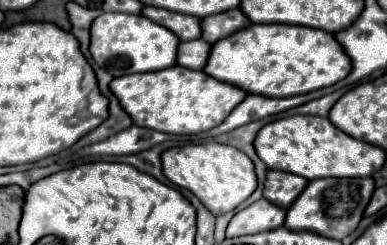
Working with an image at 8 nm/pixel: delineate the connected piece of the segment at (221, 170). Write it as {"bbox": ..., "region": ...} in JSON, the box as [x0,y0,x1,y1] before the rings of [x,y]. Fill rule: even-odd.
{"bbox":[162,141,258,215],"region":[[[214,141],[202,145],[172,147],[162,153],[162,167],[164,167],[164,175],[174,185],[192,191],[204,203],[204,207],[214,215],[234,211],[240,203],[244,203],[254,193],[258,185],[254,163],[248,159],[248,155],[232,145],[222,145]]]}

